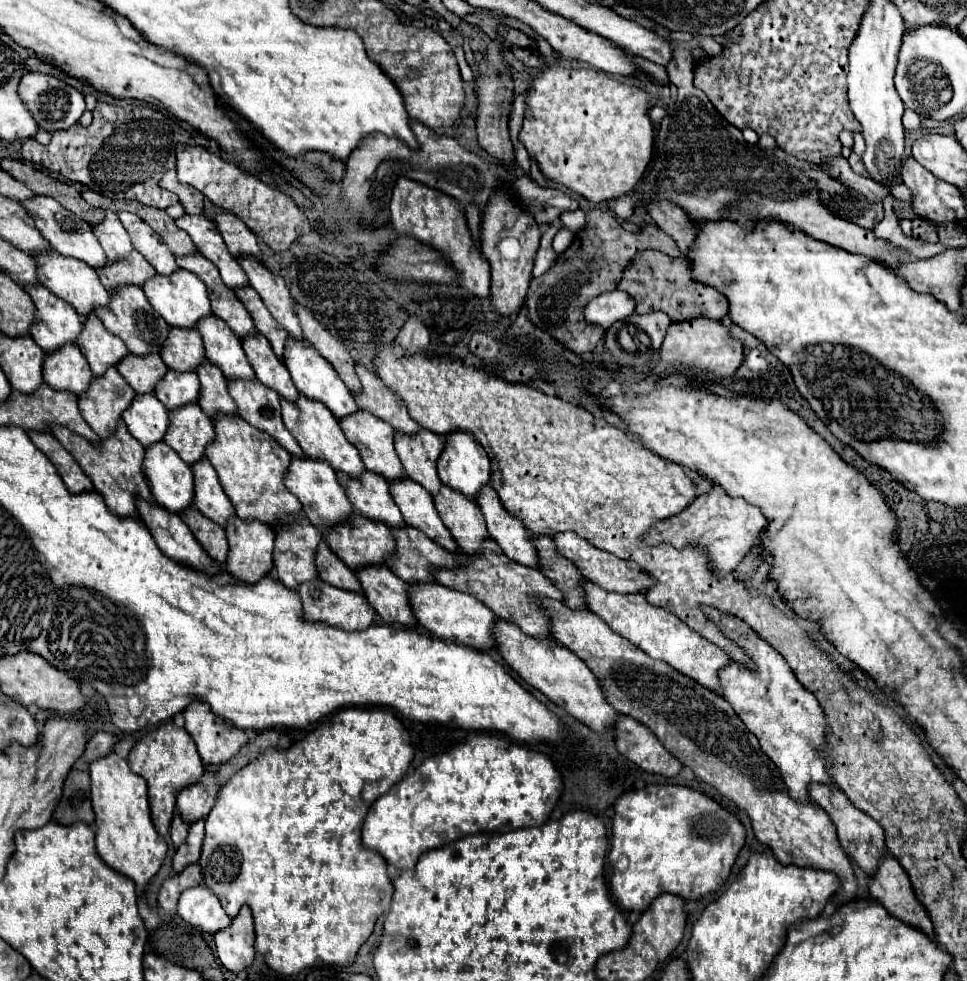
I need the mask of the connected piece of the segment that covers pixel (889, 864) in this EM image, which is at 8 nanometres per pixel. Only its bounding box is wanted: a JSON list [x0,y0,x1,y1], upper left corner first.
[869,854,935,940]

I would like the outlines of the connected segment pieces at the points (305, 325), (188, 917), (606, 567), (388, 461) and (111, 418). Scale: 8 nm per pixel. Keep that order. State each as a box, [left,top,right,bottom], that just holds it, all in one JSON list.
[[297,304,361,392],[177,886,231,934],[553,532,655,594],[339,412,405,480],[79,368,133,440]]

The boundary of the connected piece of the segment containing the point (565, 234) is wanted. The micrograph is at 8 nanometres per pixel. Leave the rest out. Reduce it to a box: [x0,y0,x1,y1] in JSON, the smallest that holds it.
[553,228,573,254]

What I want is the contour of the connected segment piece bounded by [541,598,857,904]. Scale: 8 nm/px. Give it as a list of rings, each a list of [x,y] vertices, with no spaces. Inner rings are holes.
[[[541,598],[541,602],[551,614],[553,638],[591,668],[607,700],[619,714],[633,716],[647,724],[683,766],[691,768],[697,778],[711,784],[739,810],[745,810],[755,838],[769,846],[781,864],[831,870],[841,880],[839,892],[835,894],[839,900],[837,904],[855,898],[857,878],[847,854],[839,846],[835,824],[821,806],[801,804],[789,796],[777,766],[767,758],[757,738],[743,726],[741,718],[723,696],[679,674],[663,660],[647,656],[641,648],[613,632],[597,614],[573,612],[563,602],[549,598]]]

